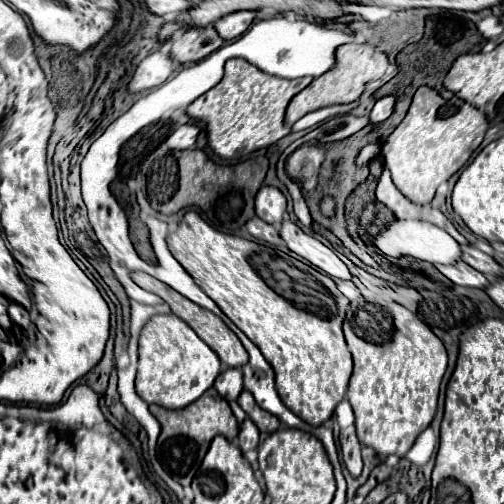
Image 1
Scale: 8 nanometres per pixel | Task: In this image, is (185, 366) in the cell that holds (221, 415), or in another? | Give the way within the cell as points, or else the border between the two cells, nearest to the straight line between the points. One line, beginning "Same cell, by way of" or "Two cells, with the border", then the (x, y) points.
Two cells, with the border (149, 405), (159, 405), (173, 410), (186, 408), (195, 400), (198, 400), (209, 388), (213, 387)

